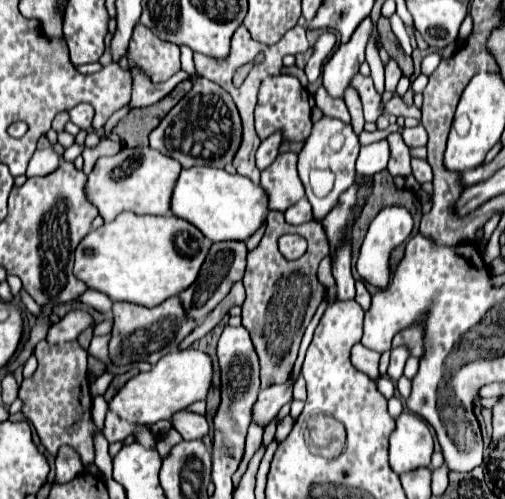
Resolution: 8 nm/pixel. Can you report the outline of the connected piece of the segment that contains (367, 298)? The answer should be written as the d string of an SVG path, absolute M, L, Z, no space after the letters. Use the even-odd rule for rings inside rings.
M357 280L357 296L355 296L355 300L367 310L369 306L371 306L371 294L369 294L369 290L367 290L367 286L365 286L365 282L363 280Z

